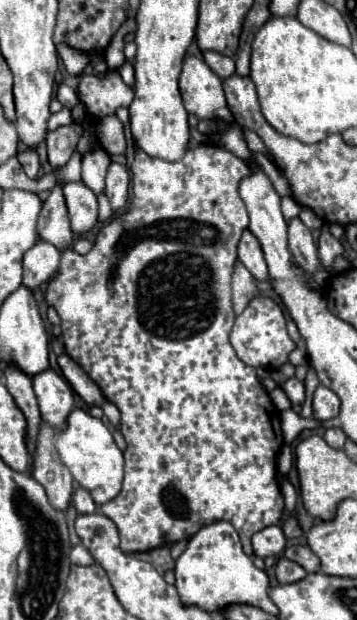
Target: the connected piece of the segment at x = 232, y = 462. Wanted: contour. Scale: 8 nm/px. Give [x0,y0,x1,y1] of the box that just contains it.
[45,144,303,556]

